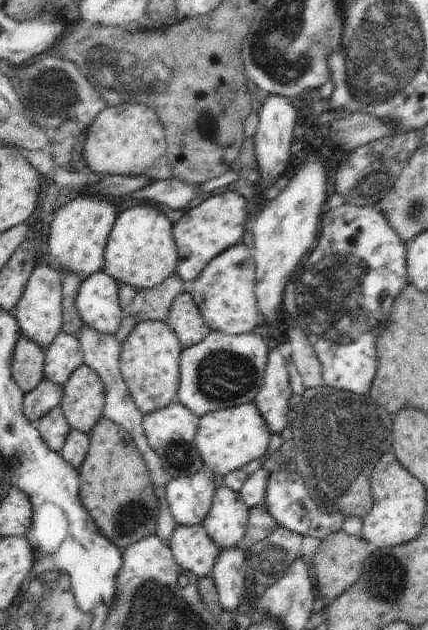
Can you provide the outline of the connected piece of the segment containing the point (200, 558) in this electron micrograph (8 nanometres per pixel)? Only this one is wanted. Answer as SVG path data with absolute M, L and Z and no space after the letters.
M202 524L178 525L171 537L169 549L179 568L198 579L211 574L220 549L211 540Z

